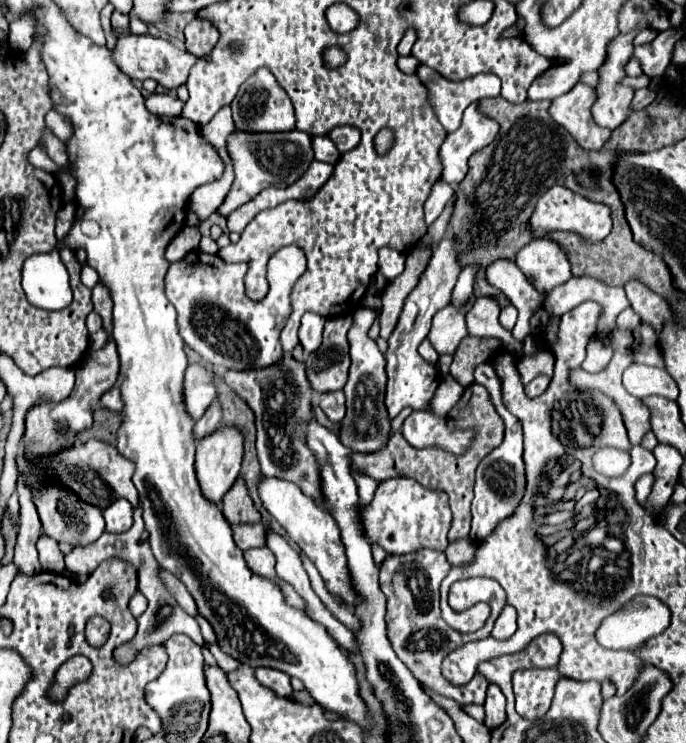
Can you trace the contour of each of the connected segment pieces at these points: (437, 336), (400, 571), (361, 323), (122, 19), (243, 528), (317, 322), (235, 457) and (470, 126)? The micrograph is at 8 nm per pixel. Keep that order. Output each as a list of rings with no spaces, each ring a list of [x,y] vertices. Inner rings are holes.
[[[452,304],[438,311],[432,319],[432,328],[428,340],[438,354],[452,354],[458,347],[460,338],[466,336],[464,314],[458,312]]]
[[[416,550],[412,554],[392,554],[380,564],[380,586],[382,592],[388,598],[388,612],[386,612],[386,626],[388,626],[388,640],[392,642],[392,650],[396,656],[410,668],[414,678],[428,690],[452,698],[464,706],[468,704],[484,704],[486,698],[486,688],[488,680],[484,676],[476,673],[466,686],[452,686],[442,674],[440,674],[440,662],[444,654],[450,650],[456,650],[458,646],[470,642],[470,640],[480,640],[490,636],[490,630],[494,626],[494,620],[498,618],[502,606],[506,604],[506,594],[498,584],[498,602],[492,602],[492,612],[486,620],[486,624],[470,634],[462,634],[452,630],[442,614],[440,614],[440,582],[446,578],[446,572],[450,570],[450,564],[444,556],[444,552],[438,550]]]
[[[360,308],[354,314],[354,326],[348,332],[350,340],[350,374],[348,382],[344,386],[346,394],[346,416],[340,422],[338,438],[340,442],[350,448],[352,452],[362,454],[374,454],[382,450],[388,444],[388,438],[392,436],[392,420],[388,416],[388,410],[384,408],[384,354],[378,350],[376,342],[368,338],[368,328],[374,324],[376,316],[380,314],[380,308]]]
[[[114,12],[112,14],[112,26],[116,28],[118,36],[128,34],[128,20],[130,20],[130,16],[124,16],[122,12]]]
[[[240,524],[232,528],[234,542],[240,550],[266,546],[266,526],[264,524]]]
[[[306,312],[302,316],[302,324],[300,324],[300,344],[304,348],[304,352],[312,352],[320,346],[322,342],[322,328],[324,328],[324,318],[320,314],[314,312]]]
[[[218,428],[214,434],[202,438],[196,446],[196,478],[200,484],[200,492],[206,496],[206,500],[222,502],[224,494],[232,488],[232,484],[238,478],[240,462],[242,462],[242,436],[236,428]]]
[[[476,104],[464,110],[462,126],[448,134],[440,148],[442,180],[450,186],[460,184],[468,172],[468,158],[480,148],[488,146],[498,134],[498,122],[480,114]]]

